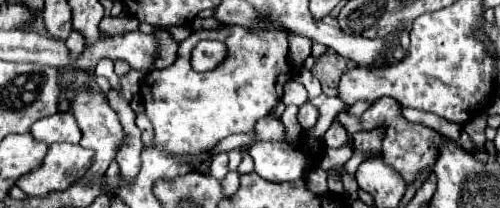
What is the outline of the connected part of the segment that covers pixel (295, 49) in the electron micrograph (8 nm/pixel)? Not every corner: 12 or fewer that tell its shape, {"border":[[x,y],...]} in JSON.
{"border":[[288,34],[290,64],[302,68],[310,56],[308,38]]}

